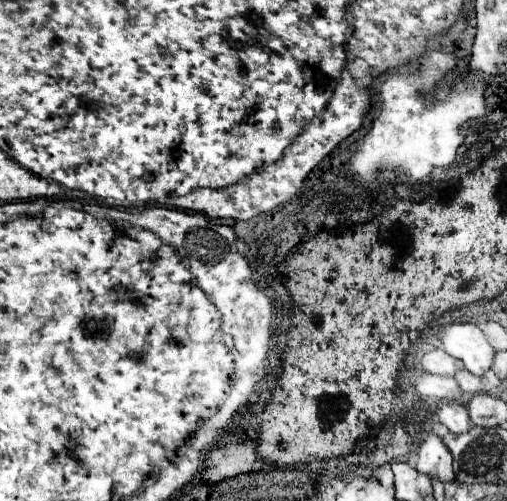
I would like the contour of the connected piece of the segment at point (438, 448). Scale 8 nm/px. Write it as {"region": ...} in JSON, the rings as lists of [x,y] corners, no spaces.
{"region":[[[429,435],[423,445],[419,447],[419,461],[417,469],[427,475],[435,475],[439,481],[451,481],[455,479],[453,471],[453,457],[447,445],[439,435]]]}

